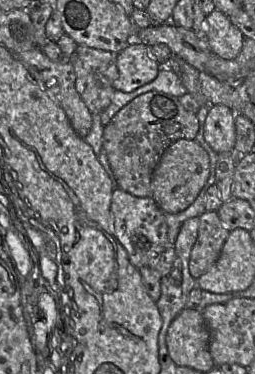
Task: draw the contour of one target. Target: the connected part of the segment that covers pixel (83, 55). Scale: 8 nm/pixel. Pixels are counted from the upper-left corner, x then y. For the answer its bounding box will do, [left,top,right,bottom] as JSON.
[70,45,117,114]

